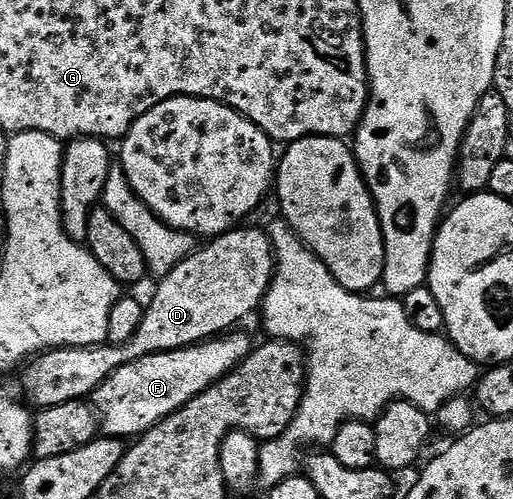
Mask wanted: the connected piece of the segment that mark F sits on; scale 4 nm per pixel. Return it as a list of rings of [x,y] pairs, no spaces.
[[[228,332],[182,350],[167,350],[161,354],[147,354],[130,364],[122,364],[90,395],[96,411],[98,430],[103,437],[132,440],[154,428],[166,416],[178,412],[194,396],[206,392],[218,380],[235,370],[253,350],[251,342],[240,332]]]

